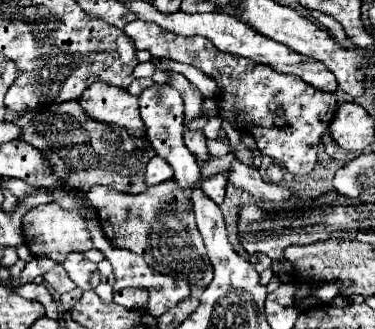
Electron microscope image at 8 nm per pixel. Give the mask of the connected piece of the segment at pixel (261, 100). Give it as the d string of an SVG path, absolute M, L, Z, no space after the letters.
M133 20L123 30L137 50L147 50L153 58L171 58L191 64L211 76L219 86L219 116L241 134L251 134L263 156L283 164L291 174L309 174L315 166L317 148L333 120L337 108L337 94L321 92L301 78L279 74L269 66L261 66L249 58L219 52L203 36L177 36L161 26L145 20Z

